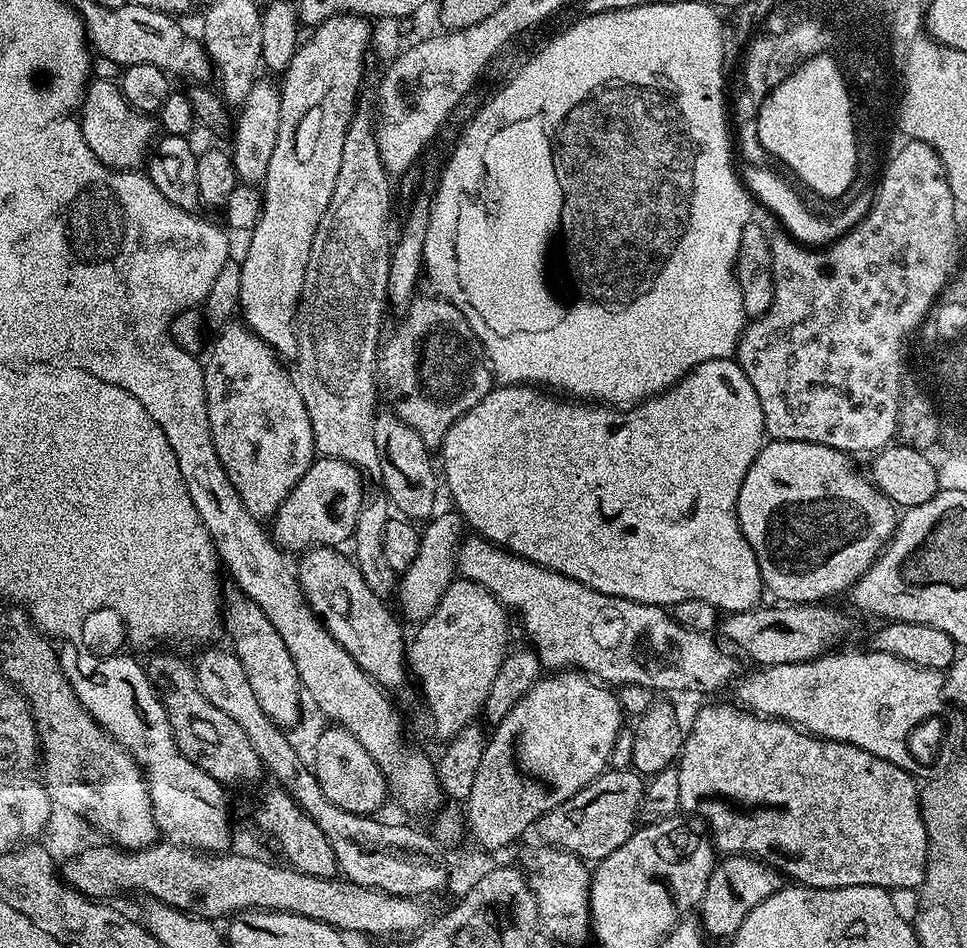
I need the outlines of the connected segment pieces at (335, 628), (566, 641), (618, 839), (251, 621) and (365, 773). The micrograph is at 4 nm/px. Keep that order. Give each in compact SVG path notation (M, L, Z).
M309 548L299 557L298 579L300 590L304 593L304 599L308 601L313 612L320 618L324 629L338 641L344 649L358 662L358 666L366 675L379 684L385 690L400 688L407 680L410 680L410 669L406 655L406 639L400 629L401 621L387 608L385 601L370 586L366 586L366 578L362 578L360 567L356 565L351 555L343 556L343 551L336 548Z
M468 534L463 537L460 553L456 556L456 570L463 579L490 590L490 594L494 594L494 598L505 609L520 615L524 632L528 635L527 643L534 649L545 669L579 670L608 686L637 684L652 689L656 694L716 692L723 684L731 685L737 679L737 657L727 647L719 648L709 633L686 630L672 618L667 607L639 604L626 598L602 594L574 578L563 576L561 572L515 556L508 549L492 544L484 536Z
M607 769L578 794L540 818L541 841L572 852L586 862L604 860L635 832L645 787L643 777L633 769Z
M232 590L232 593L227 593L226 603L222 608L222 628L232 635L232 644L230 643L231 651L236 653L236 656L242 662L242 670L246 670L246 679L250 681L250 687L254 689L254 698L258 698L258 706L262 706L262 710L267 714L277 727L285 730L292 730L292 727L300 720L300 696L302 697L302 685L300 682L300 675L294 666L294 658L290 658L290 650L286 650L286 642L282 642L282 634L278 634L278 630L274 630L274 626L270 626L270 618L266 618L266 614L262 614L262 610L257 606L252 599L250 599L245 592L239 590Z
M328 726L328 729L316 740L316 764L314 763L316 781L318 786L322 786L322 794L330 798L330 802L335 808L341 808L347 812L353 812L359 816L372 816L384 804L384 799L389 799L388 782L384 779L382 770L374 758L370 758L370 750L350 734L350 730L339 726Z

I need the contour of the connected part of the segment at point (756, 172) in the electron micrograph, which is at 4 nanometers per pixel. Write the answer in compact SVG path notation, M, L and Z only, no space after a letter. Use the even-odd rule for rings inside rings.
M750 166L745 172L742 172L742 179L745 188L760 203L760 201L780 220L783 229L788 232L793 239L808 247L825 247L843 236L850 229L861 221L869 212L872 205L872 196L867 194L858 194L854 200L841 212L840 216L832 218L822 218L810 212L795 190L772 171L762 166Z

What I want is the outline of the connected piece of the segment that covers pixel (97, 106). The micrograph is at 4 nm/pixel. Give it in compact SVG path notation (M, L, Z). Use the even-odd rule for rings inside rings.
M93 79L82 97L78 115L84 143L90 146L92 154L104 167L132 170L145 163L158 132L157 125L151 115L136 112L129 106L116 80Z

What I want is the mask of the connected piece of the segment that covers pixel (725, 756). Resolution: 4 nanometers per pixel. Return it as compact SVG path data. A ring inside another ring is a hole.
M708 704L692 720L692 729L687 729L684 748L680 752L678 767L678 798L686 813L701 816L712 827L710 840L721 853L730 856L754 856L768 863L781 876L806 888L841 888L842 886L878 886L889 890L896 888L919 889L924 880L924 867L928 861L928 835L920 813L918 784L912 781L911 771L894 766L888 760L878 758L866 750L841 740L826 740L811 732L805 732L786 720L773 720L757 716L755 712L729 704Z

